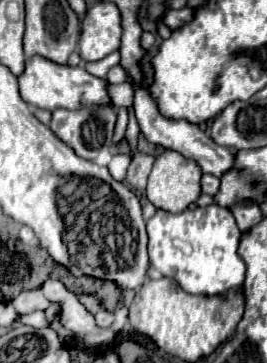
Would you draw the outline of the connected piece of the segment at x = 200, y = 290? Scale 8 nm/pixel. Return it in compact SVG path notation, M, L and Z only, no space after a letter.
M205 206L197 208L197 218L193 208L181 214L169 214L157 210L147 220L149 234L149 260L155 270L163 276L175 278L183 290L189 294L225 294L231 288L243 288L243 260L237 254L239 228L235 224L229 208L223 206Z

